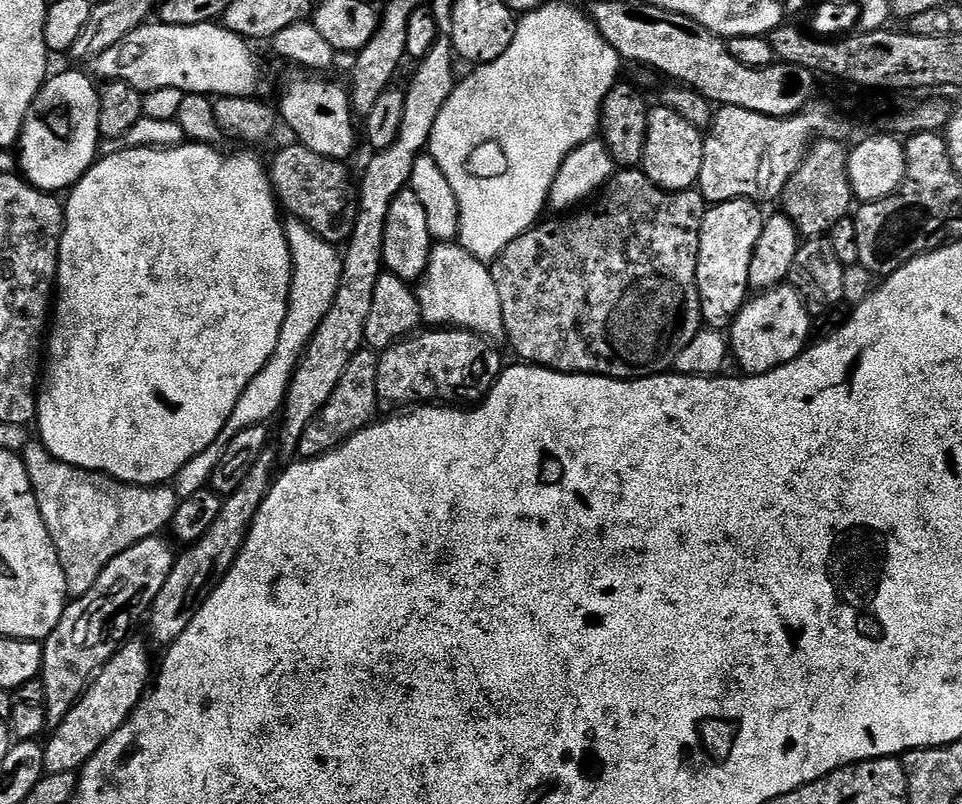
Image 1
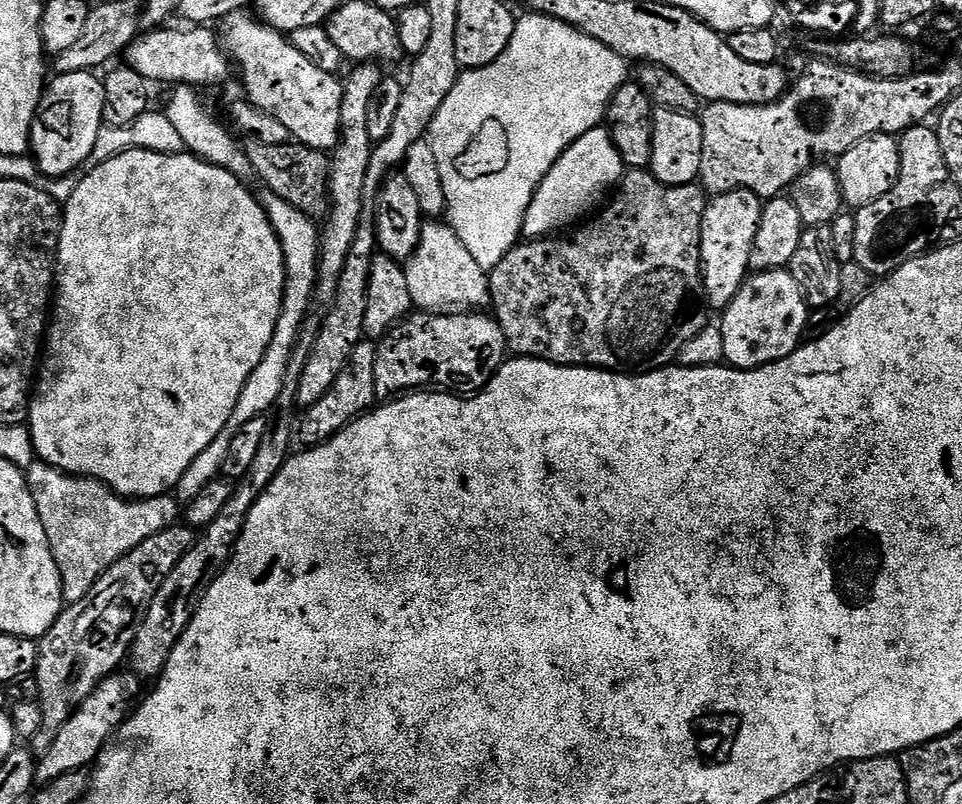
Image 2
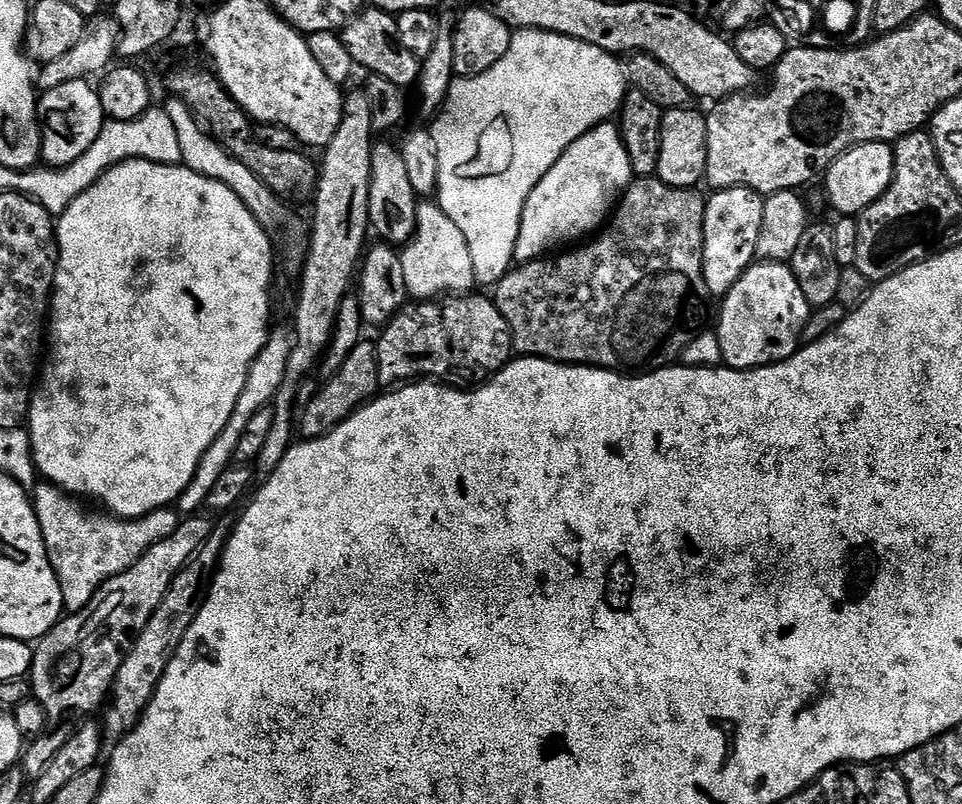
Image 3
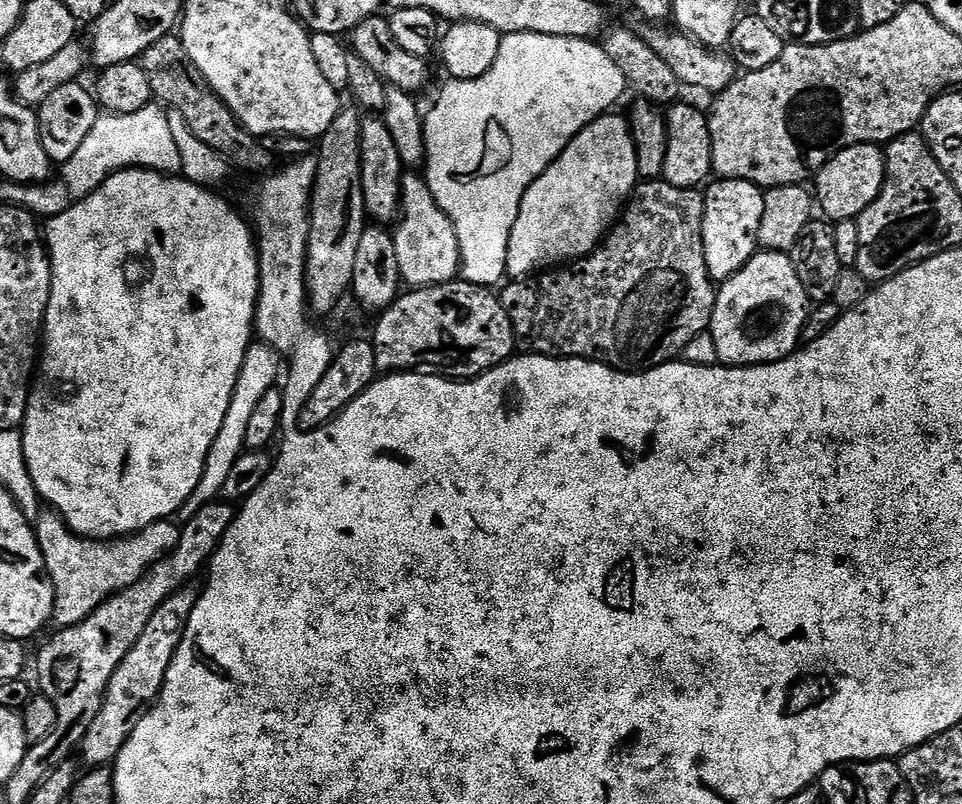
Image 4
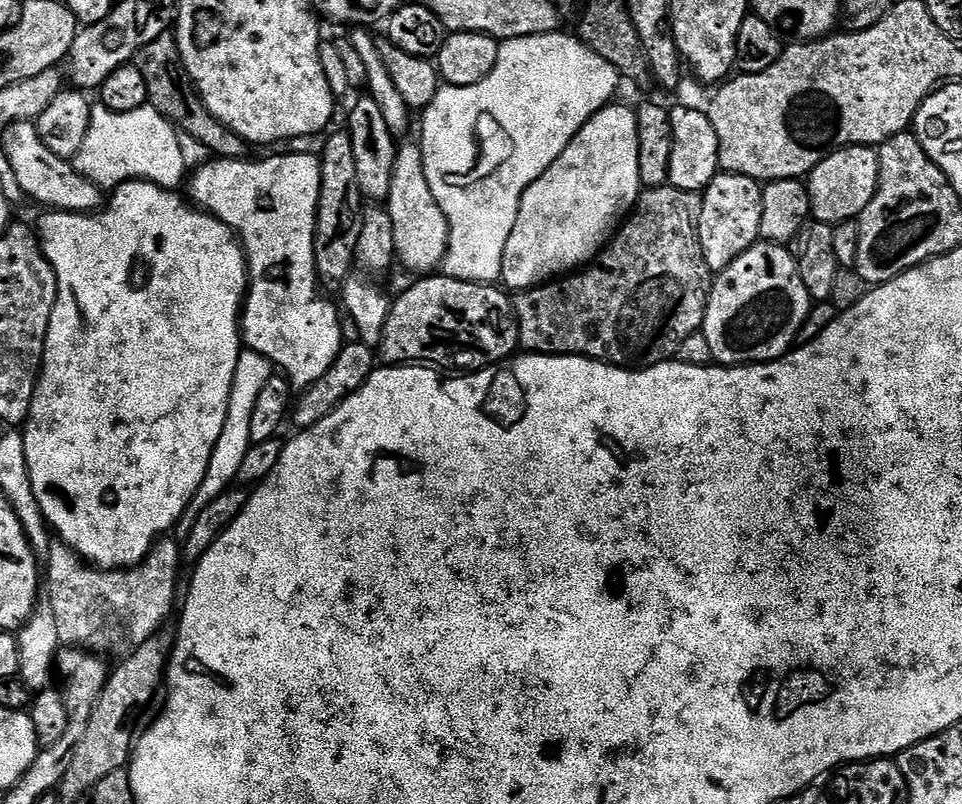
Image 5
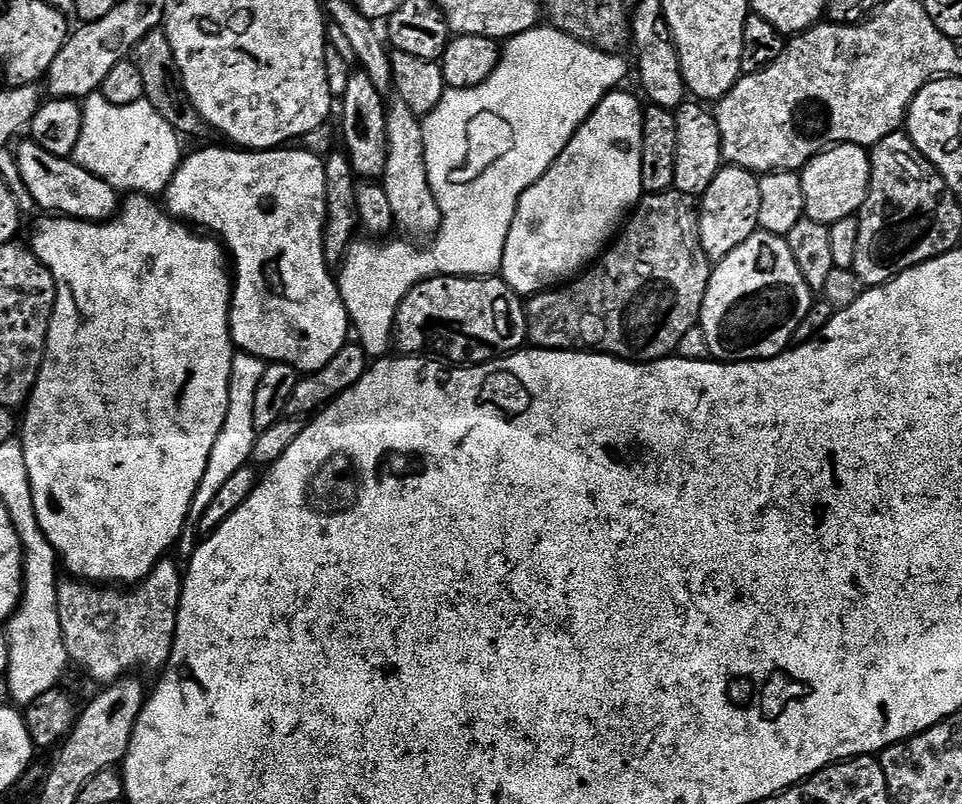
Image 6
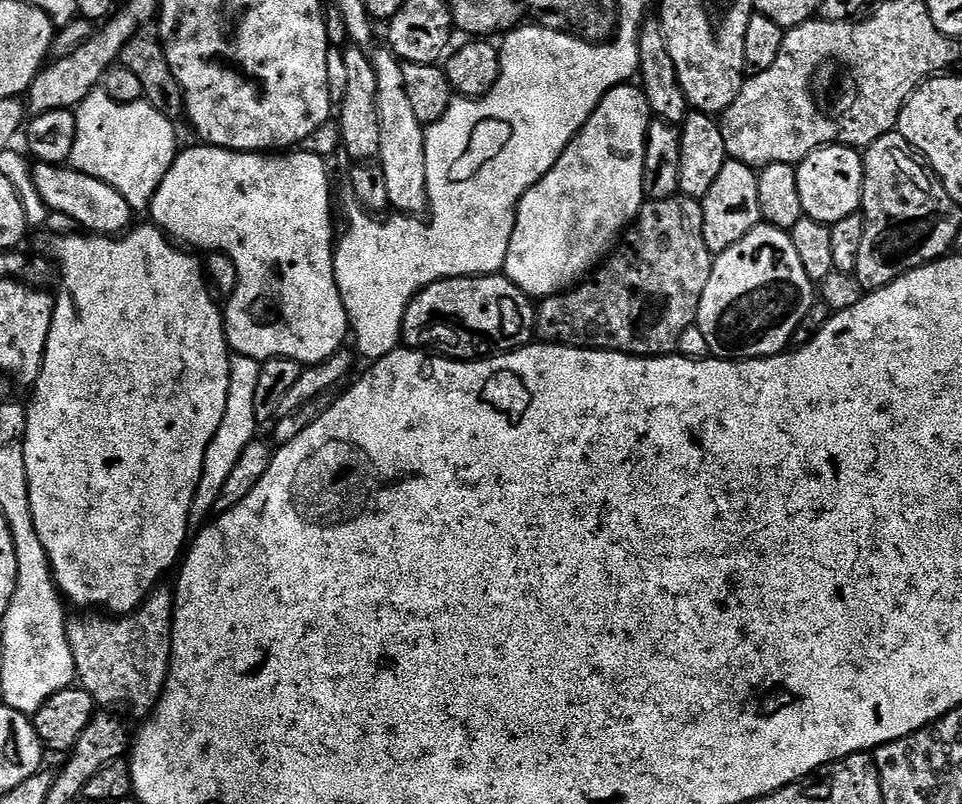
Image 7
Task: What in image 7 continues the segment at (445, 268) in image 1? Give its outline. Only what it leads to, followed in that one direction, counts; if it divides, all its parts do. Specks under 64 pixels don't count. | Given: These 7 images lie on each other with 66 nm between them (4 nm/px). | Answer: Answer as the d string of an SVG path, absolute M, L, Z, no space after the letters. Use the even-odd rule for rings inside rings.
M387 46L377 47L371 53L374 74L378 74L378 122L382 125L382 146L378 163L382 174L386 174L386 187L390 202L400 214L420 214L428 208L426 186L426 142L425 125L418 122L414 106L410 106L410 94L406 94L404 64Z

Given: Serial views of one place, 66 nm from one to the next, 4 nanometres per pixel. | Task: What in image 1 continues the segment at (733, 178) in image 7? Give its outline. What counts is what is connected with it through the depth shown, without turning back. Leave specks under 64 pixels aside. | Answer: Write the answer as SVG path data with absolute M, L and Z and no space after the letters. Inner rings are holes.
M731 200L713 204L704 213L696 281L703 323L713 329L727 329L749 299L750 258L754 258L754 246L758 246L766 219L766 212L760 208L763 207L754 200Z

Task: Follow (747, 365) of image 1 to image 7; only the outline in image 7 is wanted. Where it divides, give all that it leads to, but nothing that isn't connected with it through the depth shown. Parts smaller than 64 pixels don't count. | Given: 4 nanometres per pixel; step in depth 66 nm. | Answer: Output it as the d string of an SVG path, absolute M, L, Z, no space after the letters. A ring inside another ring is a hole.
M762 222L754 230L750 230L750 234L746 234L746 238L742 238L742 242L734 242L734 246L730 246L730 250L719 253L713 259L710 282L706 282L706 290L702 290L702 302L698 306L695 327L702 330L709 353L717 360L764 360L768 356L780 355L791 345L788 343L791 342L792 335L799 330L800 323L807 318L808 311L812 308L812 296L814 300L814 282L808 277L806 269L802 267L802 262L798 259L798 250L794 250L791 235L783 228L775 228Z

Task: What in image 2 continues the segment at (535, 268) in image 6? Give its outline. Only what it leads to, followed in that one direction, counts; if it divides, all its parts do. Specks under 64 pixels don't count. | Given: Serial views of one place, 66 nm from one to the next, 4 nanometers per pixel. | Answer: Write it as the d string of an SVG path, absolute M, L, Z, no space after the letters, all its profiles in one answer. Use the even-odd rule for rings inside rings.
M604 126L591 128L586 134L582 134L582 138L575 140L575 142L562 153L558 158L558 162L554 162L554 166L548 171L546 178L544 178L538 186L538 190L534 194L534 198L528 207L527 216L524 219L523 235L529 240L538 240L551 237L553 234L563 233L565 230L579 225L581 221L593 211L593 209L591 210L592 204L599 202L600 195L602 195L607 188L612 190L619 185L620 181L624 179L625 171L626 169L622 158L618 154L618 150L612 141L612 133Z

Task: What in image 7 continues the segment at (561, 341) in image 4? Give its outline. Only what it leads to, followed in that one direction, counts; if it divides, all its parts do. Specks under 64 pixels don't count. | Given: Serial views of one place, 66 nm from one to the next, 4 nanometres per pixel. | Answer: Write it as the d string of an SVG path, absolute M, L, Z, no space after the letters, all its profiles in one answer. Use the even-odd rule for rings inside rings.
M677 194L661 200L648 200L640 207L640 213L623 233L618 247L585 279L571 290L560 292L556 296L545 296L536 304L536 336L546 344L564 344L568 348L598 348L606 352L625 352L627 356L670 356L676 352L678 338L687 328L693 327L698 314L698 306L702 302L702 290L706 290L706 282L710 282L710 270L714 253L706 246L706 238L702 234L701 201L692 200L683 194Z

